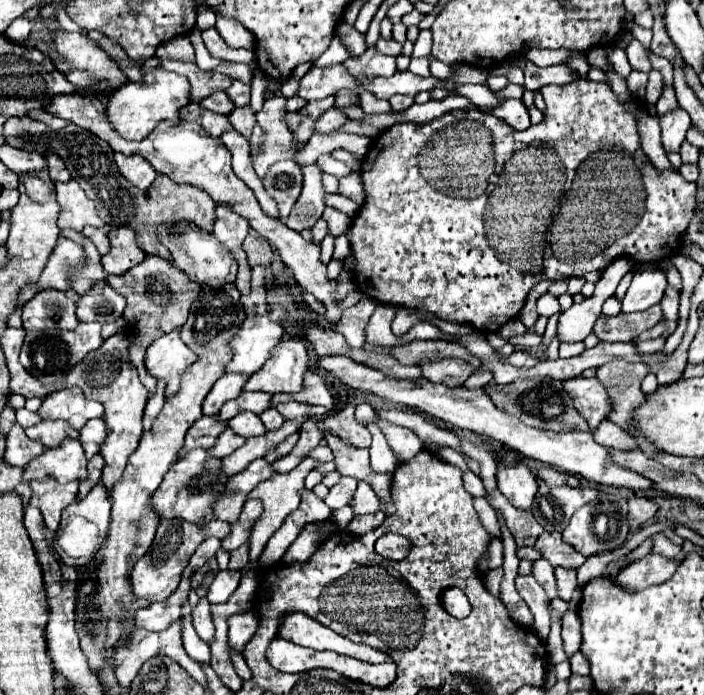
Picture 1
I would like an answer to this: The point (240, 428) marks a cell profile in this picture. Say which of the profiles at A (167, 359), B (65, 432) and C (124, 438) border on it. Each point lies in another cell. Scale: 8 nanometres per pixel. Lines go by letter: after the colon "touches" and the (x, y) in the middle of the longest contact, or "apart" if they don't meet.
A: apart
B: apart
C: apart

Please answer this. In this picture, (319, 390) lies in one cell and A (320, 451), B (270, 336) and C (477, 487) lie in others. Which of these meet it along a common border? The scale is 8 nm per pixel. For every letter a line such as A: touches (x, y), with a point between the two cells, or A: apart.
A: apart
B: apart
C: apart

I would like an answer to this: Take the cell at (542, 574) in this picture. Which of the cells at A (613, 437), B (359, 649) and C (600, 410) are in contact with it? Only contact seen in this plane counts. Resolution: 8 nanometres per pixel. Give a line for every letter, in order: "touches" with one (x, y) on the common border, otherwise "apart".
A: apart
B: apart
C: apart

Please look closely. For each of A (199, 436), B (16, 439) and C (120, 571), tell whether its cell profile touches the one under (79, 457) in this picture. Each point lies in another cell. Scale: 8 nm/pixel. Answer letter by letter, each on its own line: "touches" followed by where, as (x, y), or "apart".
A: apart
B: touches (36, 457)
C: apart

